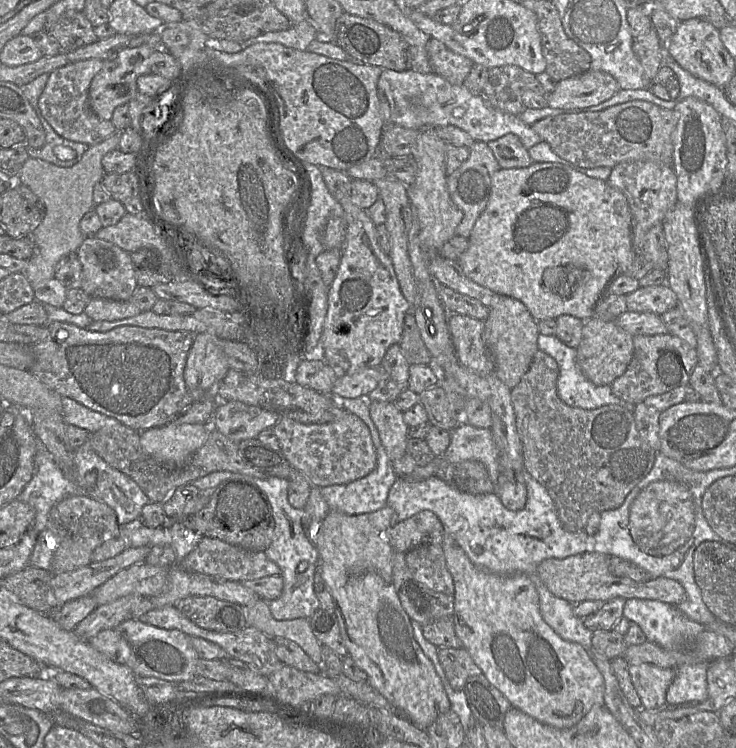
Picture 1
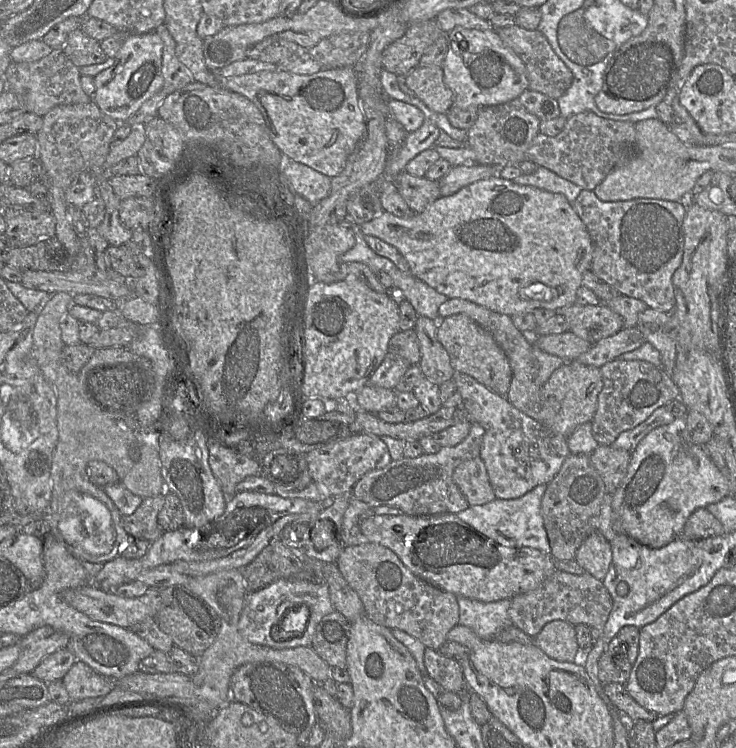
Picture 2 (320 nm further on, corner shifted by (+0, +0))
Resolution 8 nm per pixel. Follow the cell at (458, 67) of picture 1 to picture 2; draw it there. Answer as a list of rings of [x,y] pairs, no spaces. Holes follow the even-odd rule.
[[[418,65],[405,75],[407,87],[430,110],[446,114],[453,106],[453,93],[444,81],[442,66]]]

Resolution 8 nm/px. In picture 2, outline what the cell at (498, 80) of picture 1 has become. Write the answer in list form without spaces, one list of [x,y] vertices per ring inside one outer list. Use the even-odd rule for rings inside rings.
[[[518,98],[502,104],[480,107],[475,123],[468,130],[465,144],[473,151],[473,161],[477,164],[498,168],[507,165],[519,166],[527,160],[526,151],[539,133],[540,121],[526,110]]]

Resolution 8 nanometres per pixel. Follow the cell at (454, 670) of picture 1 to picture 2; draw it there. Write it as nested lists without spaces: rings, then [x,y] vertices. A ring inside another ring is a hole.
[[[426,648],[424,665],[429,677],[447,691],[458,694],[467,688],[459,661],[441,655],[438,650]]]

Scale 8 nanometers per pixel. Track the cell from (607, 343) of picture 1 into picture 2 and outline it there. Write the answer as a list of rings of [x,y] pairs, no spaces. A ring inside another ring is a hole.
[[[575,360],[565,361],[541,387],[538,422],[551,432],[568,438],[579,425],[592,421],[602,388],[600,368],[584,365]]]

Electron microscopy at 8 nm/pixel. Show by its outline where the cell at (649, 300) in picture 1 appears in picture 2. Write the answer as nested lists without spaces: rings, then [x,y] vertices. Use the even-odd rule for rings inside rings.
[[[602,303],[586,306],[573,304],[555,312],[564,316],[572,333],[592,344],[624,328],[623,318]]]

